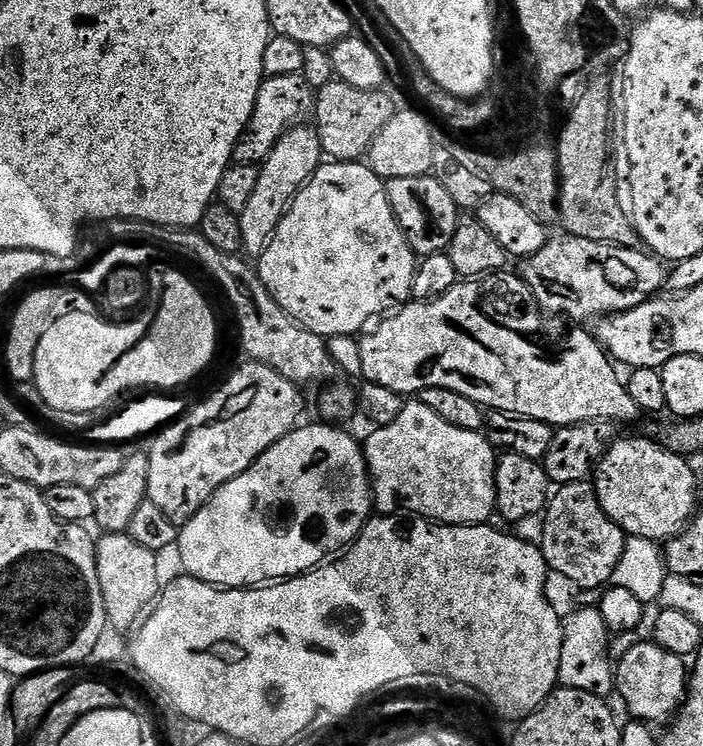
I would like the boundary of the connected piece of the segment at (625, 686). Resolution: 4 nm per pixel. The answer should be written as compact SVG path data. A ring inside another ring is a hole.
M655 642L636 644L614 668L614 688L624 699L629 717L640 722L668 722L675 717L686 695L686 668L681 657L659 648Z

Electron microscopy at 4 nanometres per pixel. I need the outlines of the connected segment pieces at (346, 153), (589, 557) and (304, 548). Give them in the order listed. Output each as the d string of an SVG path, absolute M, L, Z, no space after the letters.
M333 78L326 86L319 88L314 96L314 116L316 112L314 127L320 139L321 153L332 162L363 161L368 155L374 138L378 138L378 130L382 130L382 126L386 126L386 122L394 118L397 110L398 104L392 101L388 90L358 90L358 86L350 86L339 78Z
M579 480L559 485L551 493L543 518L544 537L538 540L538 547L549 569L580 588L603 589L612 579L618 558L622 558L626 534L602 510L595 483Z
M319 423L293 428L286 438L257 458L250 470L226 482L226 486L217 490L214 498L179 529L178 553L187 575L215 584L217 588L264 586L321 567L365 531L374 505L372 481L368 478L368 463L364 461L361 441L343 432L340 429L343 427Z

